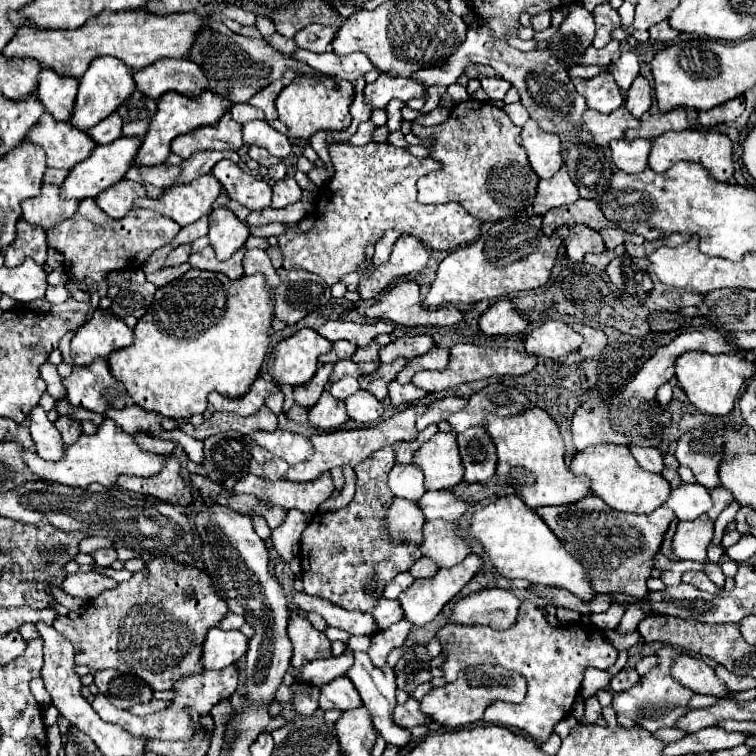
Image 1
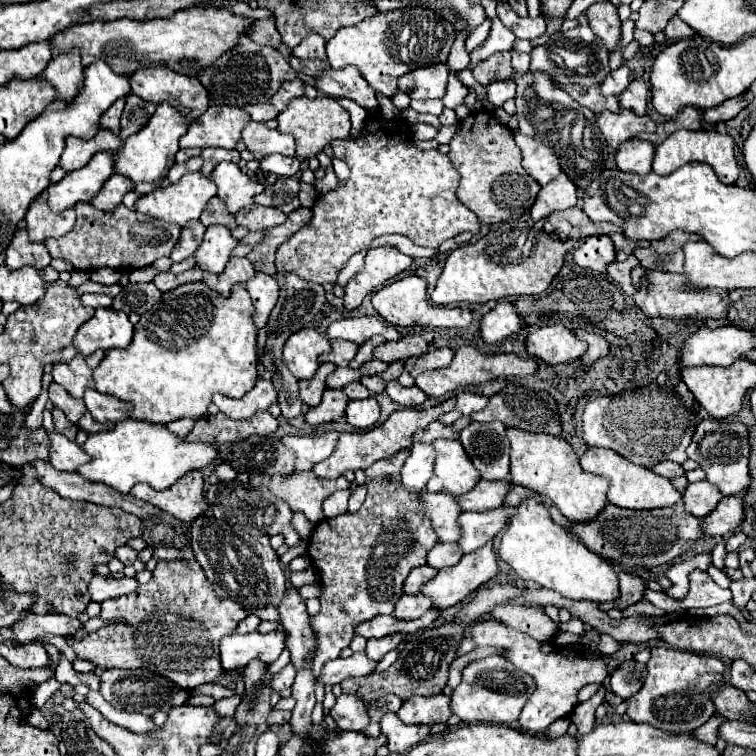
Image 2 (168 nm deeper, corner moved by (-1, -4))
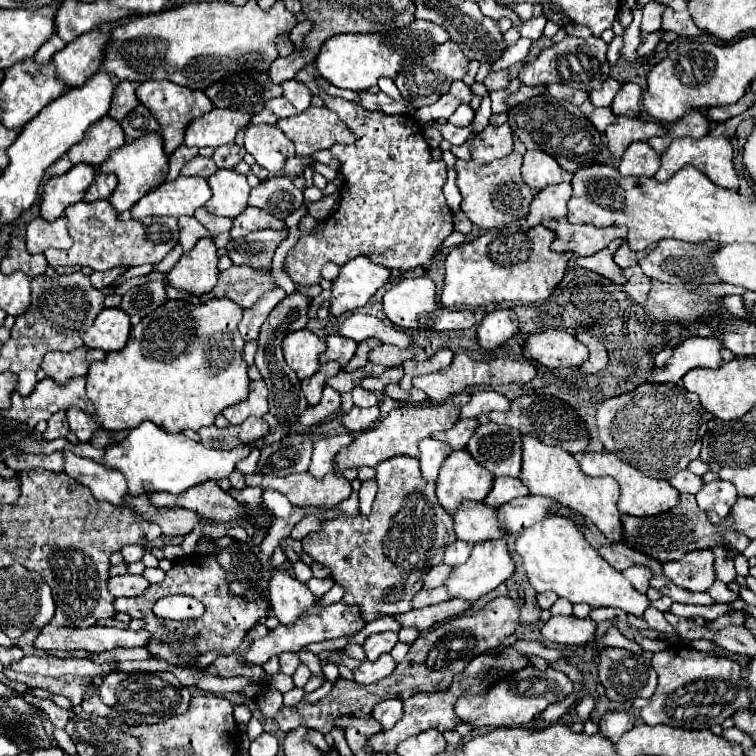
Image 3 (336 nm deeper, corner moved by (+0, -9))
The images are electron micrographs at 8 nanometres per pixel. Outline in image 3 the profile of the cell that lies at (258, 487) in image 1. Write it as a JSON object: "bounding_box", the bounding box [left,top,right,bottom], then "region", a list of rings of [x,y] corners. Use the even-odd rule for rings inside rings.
{"bounding_box":[245,471,351,505],"region":[[[309,471],[285,477],[275,475],[245,475],[247,485],[273,489],[283,493],[293,505],[337,505],[351,495],[351,483],[339,473],[327,473],[323,479],[315,479]]]}

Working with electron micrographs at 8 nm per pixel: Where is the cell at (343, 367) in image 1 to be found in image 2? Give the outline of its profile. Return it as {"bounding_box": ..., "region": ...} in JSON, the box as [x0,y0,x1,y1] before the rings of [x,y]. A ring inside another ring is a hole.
{"bounding_box":[326,368,362,388],"region":[[[336,368],[328,378],[326,386],[328,388],[344,388],[350,382],[356,382],[362,378],[362,368]]]}

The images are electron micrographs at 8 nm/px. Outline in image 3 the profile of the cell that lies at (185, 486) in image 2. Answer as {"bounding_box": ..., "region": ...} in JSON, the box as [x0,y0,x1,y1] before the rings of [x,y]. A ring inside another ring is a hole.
{"bounding_box":[151,481,245,523],"region":[[[207,481],[203,485],[195,485],[179,495],[169,495],[165,491],[151,493],[151,501],[157,507],[183,507],[195,513],[203,513],[203,517],[211,517],[215,523],[227,523],[241,519],[245,513],[245,505],[235,501],[227,491],[223,491],[215,481]]]}

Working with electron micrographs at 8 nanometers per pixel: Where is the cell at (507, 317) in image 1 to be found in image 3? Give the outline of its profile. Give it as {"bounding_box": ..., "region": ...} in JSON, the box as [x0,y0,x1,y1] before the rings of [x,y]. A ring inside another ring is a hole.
{"bounding_box":[477,309,519,349],"region":[[[497,309],[485,315],[477,327],[477,339],[483,349],[493,349],[511,339],[519,329],[519,321],[513,309]]]}

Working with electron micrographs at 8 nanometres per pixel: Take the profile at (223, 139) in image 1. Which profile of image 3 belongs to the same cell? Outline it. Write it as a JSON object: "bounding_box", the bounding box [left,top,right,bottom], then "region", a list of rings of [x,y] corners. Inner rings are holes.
{"bounding_box":[185,109,251,147],"region":[[[211,109],[209,113],[193,119],[185,133],[187,147],[221,147],[233,143],[239,129],[247,127],[251,113],[231,109]]]}

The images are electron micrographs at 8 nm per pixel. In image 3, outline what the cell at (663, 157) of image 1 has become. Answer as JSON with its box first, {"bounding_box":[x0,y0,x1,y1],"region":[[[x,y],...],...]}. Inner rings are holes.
{"bounding_box":[655,135,739,189],"region":[[[705,135],[701,139],[693,139],[693,137],[681,137],[675,139],[669,149],[661,155],[661,169],[657,171],[655,179],[657,181],[667,181],[673,173],[677,173],[681,167],[685,165],[695,165],[697,169],[701,169],[713,183],[727,187],[727,189],[737,189],[739,187],[739,177],[735,173],[733,167],[733,147],[729,143],[727,137],[713,137],[713,135]]]}

